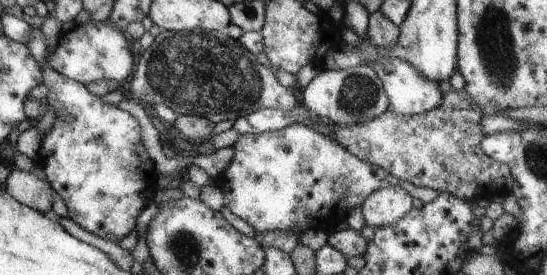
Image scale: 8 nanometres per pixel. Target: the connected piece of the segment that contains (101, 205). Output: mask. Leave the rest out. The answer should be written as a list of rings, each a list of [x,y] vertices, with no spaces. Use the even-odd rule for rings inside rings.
[[[30,25],[30,33],[26,46],[42,65],[43,84],[50,89],[46,107],[56,115],[54,127],[44,137],[37,162],[62,197],[68,217],[86,231],[118,243],[135,229],[136,218],[153,201],[158,190],[157,169],[143,144],[140,122],[131,113],[92,95],[85,84],[54,71],[46,61],[49,52],[41,27]],[[62,113],[72,114],[74,121],[60,121],[58,114]]]

